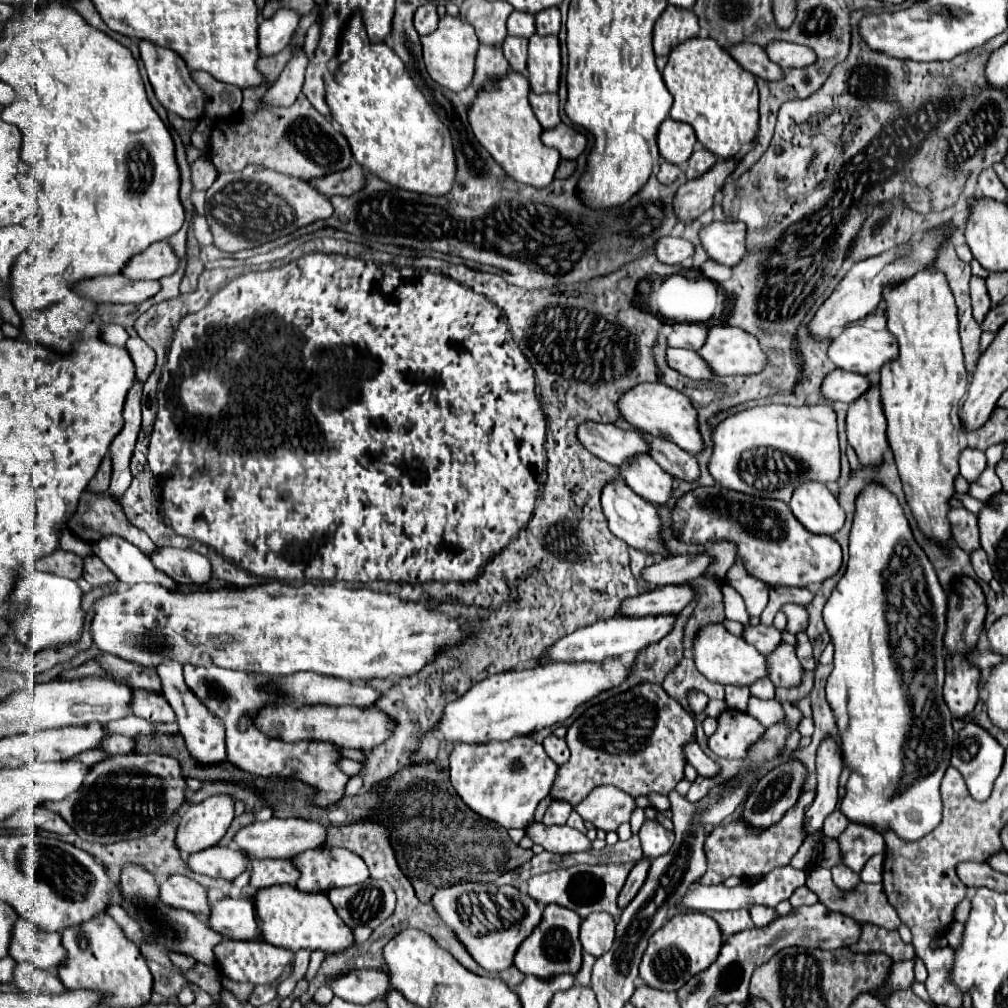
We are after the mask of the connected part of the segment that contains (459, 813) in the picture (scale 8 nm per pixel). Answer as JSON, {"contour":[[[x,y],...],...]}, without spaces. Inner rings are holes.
{"contour":[[[429,763],[421,767],[401,769],[397,777],[383,781],[371,791],[361,791],[359,795],[353,795],[353,797],[345,795],[333,807],[345,813],[345,825],[353,821],[373,821],[389,829],[389,839],[391,839],[397,863],[405,873],[405,877],[409,877],[409,881],[413,883],[419,901],[429,901],[437,889],[451,887],[463,881],[495,881],[503,873],[515,869],[517,865],[523,865],[533,857],[533,851],[513,843],[509,833],[501,825],[493,821],[485,821],[485,817],[479,817],[477,813],[473,813],[461,801],[461,797],[457,797],[457,791],[451,785],[449,771],[445,765]]]}

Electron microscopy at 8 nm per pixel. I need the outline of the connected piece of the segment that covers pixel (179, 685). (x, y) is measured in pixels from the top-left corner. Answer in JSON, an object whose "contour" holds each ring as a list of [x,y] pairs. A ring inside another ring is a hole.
{"contour":[[[163,661],[155,671],[161,677],[163,695],[165,695],[165,699],[169,701],[169,705],[173,707],[173,711],[177,715],[181,735],[185,737],[187,749],[191,751],[195,761],[199,761],[201,765],[221,763],[225,759],[225,727],[221,725],[221,721],[217,721],[217,717],[213,717],[209,713],[209,709],[205,709],[205,705],[201,705],[201,701],[197,701],[195,693],[185,685],[183,665],[177,663],[177,661]]]}

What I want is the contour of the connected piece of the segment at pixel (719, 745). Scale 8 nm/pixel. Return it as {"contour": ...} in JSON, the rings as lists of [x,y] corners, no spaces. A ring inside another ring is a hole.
{"contour":[[[725,709],[717,719],[717,731],[709,737],[709,749],[723,759],[743,759],[751,741],[757,741],[765,727],[749,713]]]}

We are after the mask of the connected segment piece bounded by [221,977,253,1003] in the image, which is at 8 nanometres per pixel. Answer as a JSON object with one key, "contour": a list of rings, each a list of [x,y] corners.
{"contour":[[[223,977],[221,983],[223,983],[239,1001],[243,1001],[243,1003],[247,1001],[247,995],[253,991],[253,985],[251,985],[251,983],[235,983],[235,981],[227,979],[227,977]]]}

